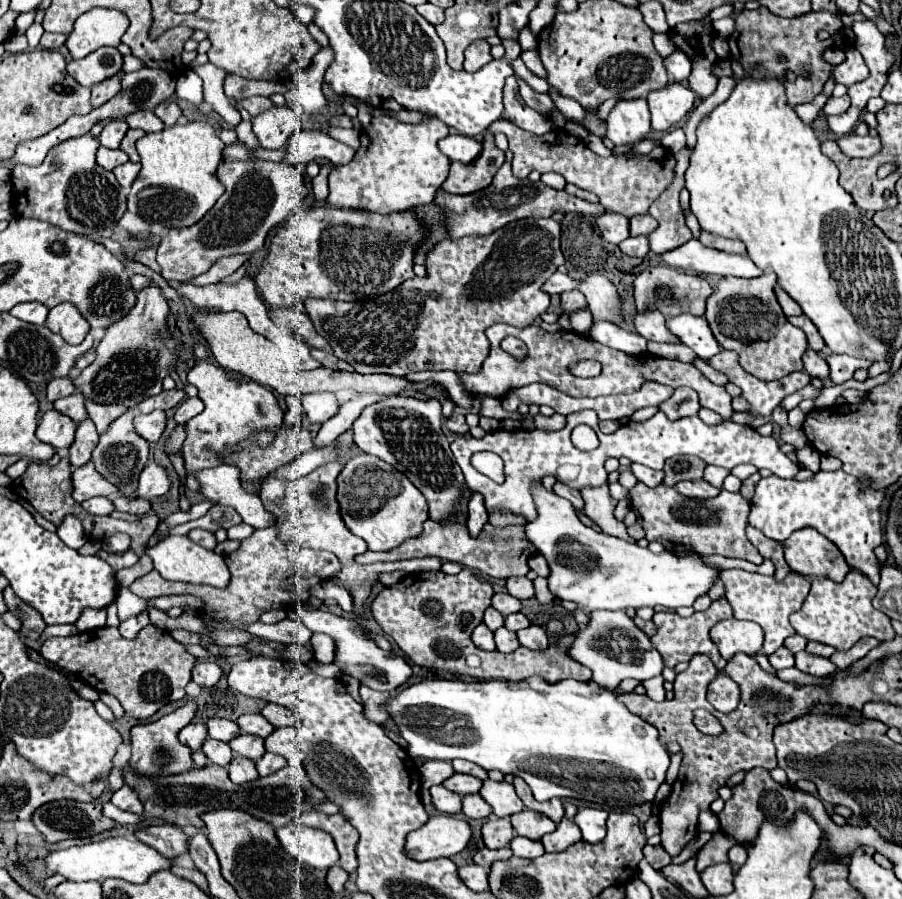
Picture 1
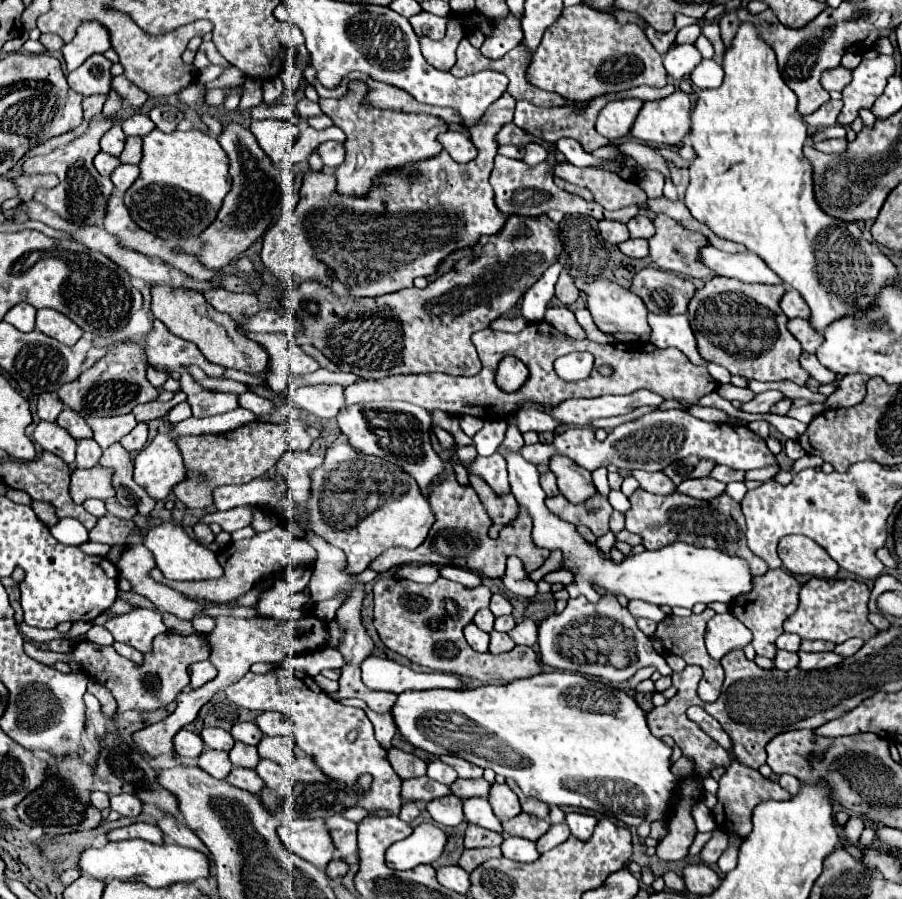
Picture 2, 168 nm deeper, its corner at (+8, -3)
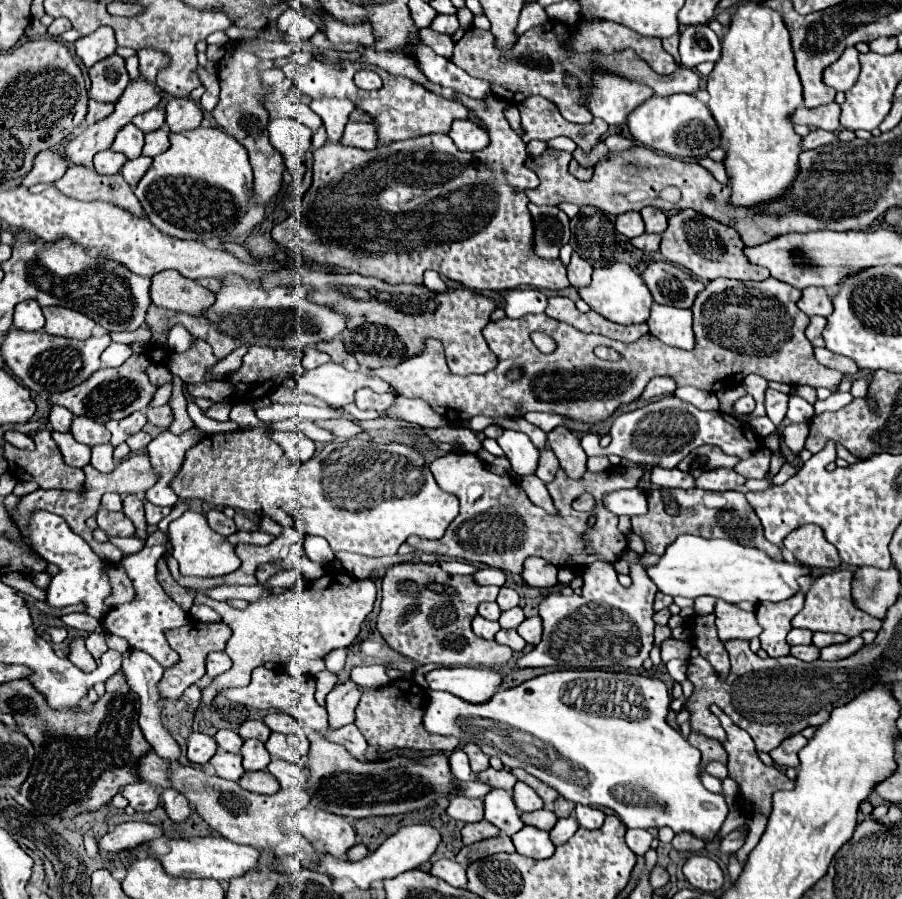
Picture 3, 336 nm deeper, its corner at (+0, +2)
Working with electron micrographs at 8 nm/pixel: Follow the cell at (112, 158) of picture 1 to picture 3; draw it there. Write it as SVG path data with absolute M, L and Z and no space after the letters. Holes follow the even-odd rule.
M103 150L99 154L95 154L93 166L99 174L117 174L121 170L121 166L125 164L127 156L121 156L119 152L113 150Z

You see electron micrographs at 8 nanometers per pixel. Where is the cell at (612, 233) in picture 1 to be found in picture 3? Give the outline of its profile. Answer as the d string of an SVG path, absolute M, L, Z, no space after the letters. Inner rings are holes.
M625 212L621 216L617 216L617 232L621 232L627 238L635 238L639 234L645 232L645 224L639 212Z

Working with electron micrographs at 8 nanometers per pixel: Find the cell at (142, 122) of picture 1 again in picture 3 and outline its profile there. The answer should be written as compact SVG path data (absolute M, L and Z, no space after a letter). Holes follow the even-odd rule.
M153 108L153 110L149 110L149 112L143 112L143 114L135 116L135 118L133 118L133 124L135 124L139 130L143 130L145 134L147 134L147 132L155 132L155 130L159 130L159 128L165 124L165 112L159 110L159 108Z

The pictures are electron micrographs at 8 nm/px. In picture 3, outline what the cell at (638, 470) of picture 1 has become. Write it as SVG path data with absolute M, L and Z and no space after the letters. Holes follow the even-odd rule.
M653 468L651 482L655 486L663 486L663 488L693 488L695 486L695 478L687 472L681 472L679 468L675 468L675 470Z

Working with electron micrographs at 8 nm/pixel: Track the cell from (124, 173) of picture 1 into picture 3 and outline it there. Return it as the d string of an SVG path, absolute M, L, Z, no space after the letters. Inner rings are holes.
M139 156L135 160L127 160L123 164L123 168L121 168L121 176L129 182L131 188L135 188L139 184L139 180L143 178L143 174L149 170L149 166L151 166L151 158L147 158L147 156Z

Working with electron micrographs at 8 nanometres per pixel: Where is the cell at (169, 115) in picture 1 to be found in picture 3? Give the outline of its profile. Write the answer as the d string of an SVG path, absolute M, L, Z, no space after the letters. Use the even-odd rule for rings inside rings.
M173 98L165 106L165 116L171 132L183 132L193 130L201 124L203 110L191 98Z

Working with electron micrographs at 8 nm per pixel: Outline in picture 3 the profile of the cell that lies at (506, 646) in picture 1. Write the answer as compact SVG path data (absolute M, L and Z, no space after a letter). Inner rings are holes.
M501 630L501 632L497 632L495 640L497 640L499 644L509 646L513 652L521 652L521 650L525 648L525 644L527 644L527 642L517 634L517 630Z

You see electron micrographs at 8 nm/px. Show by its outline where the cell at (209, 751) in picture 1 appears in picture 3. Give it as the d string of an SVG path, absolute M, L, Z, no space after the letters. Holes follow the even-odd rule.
M221 748L217 750L217 754L211 758L209 762L213 766L213 770L217 772L217 776L227 778L237 782L243 776L243 766L241 766L241 754L231 754L231 752L223 752Z

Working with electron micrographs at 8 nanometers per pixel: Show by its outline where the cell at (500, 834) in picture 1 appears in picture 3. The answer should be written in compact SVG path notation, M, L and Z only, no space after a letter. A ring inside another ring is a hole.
M481 820L481 822L473 822L473 824L465 824L465 828L461 830L461 836L463 836L463 844L473 844L473 842L479 842L479 840L485 840L485 838L493 838L499 834L499 828L493 826L491 822L487 820Z

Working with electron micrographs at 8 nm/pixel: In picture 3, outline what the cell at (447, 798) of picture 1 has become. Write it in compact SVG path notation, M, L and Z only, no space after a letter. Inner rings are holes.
M453 796L447 814L461 822L479 822L483 820L483 802L479 798L465 798L465 796Z

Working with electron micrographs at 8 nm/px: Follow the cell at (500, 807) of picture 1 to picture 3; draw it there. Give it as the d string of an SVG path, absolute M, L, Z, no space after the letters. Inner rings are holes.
M517 782L513 792L515 792L513 800L515 800L515 804L517 804L517 808L521 812L533 812L533 810L541 810L543 808L543 800L539 798L539 794L531 786L527 786L523 782Z

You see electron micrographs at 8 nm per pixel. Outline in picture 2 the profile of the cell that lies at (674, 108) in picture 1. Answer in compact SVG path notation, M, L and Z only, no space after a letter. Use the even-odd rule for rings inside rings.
M675 91L659 101L645 101L631 135L653 145L681 145L689 133L691 101L683 91Z

